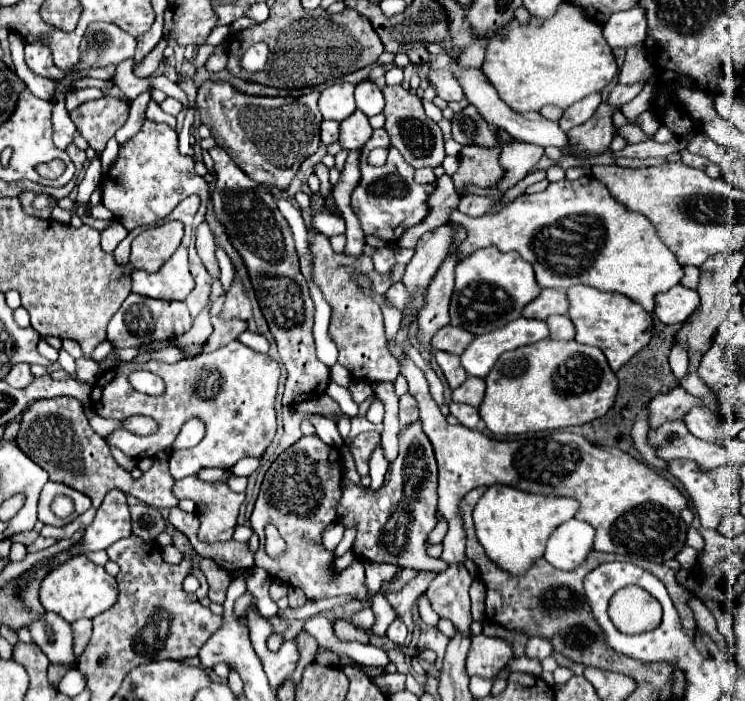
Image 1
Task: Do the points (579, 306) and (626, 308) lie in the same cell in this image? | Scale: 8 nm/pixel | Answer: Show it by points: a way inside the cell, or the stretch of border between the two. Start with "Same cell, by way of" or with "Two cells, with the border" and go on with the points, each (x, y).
Same cell, by way of (602, 307)

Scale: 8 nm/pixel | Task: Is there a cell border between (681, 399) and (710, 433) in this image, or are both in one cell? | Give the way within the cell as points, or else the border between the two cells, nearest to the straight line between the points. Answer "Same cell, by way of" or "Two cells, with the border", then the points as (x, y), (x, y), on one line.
Two cells, with the border (683, 420), (685, 414), (689, 410), (695, 409), (697, 406), (703, 406)

